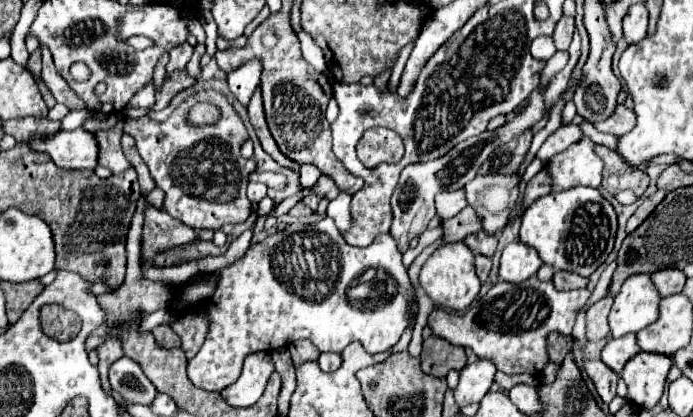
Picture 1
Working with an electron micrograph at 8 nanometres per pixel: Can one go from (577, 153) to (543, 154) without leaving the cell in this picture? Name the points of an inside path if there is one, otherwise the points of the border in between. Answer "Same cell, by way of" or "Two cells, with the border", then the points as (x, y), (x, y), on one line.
Two cells, with the border (548, 162), (556, 154), (563, 152), (565, 149), (568, 149), (572, 144), (577, 144), (577, 141), (580, 141), (584, 137)

